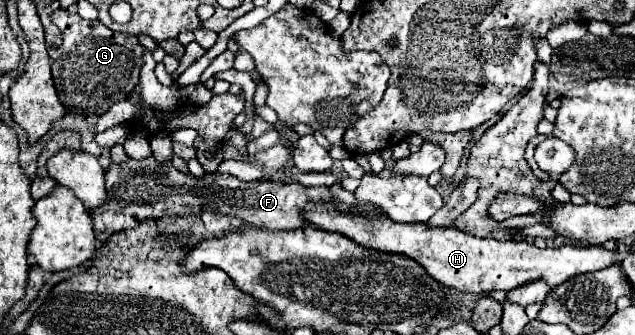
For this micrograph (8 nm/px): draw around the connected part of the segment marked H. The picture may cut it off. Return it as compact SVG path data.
M309 201L303 209L303 219L315 225L317 229L345 235L367 249L405 255L423 265L425 271L441 285L475 295L493 289L511 291L515 287L525 285L527 281L537 279L543 279L551 287L557 287L579 273L599 271L603 267L615 265L617 259L615 251L607 251L603 247L563 245L557 249L539 249L525 241L497 241L491 237L479 239L475 235L459 231L457 227L429 227L427 223L395 223L383 209L371 203L361 203L359 207L343 207L341 203L337 205Z

